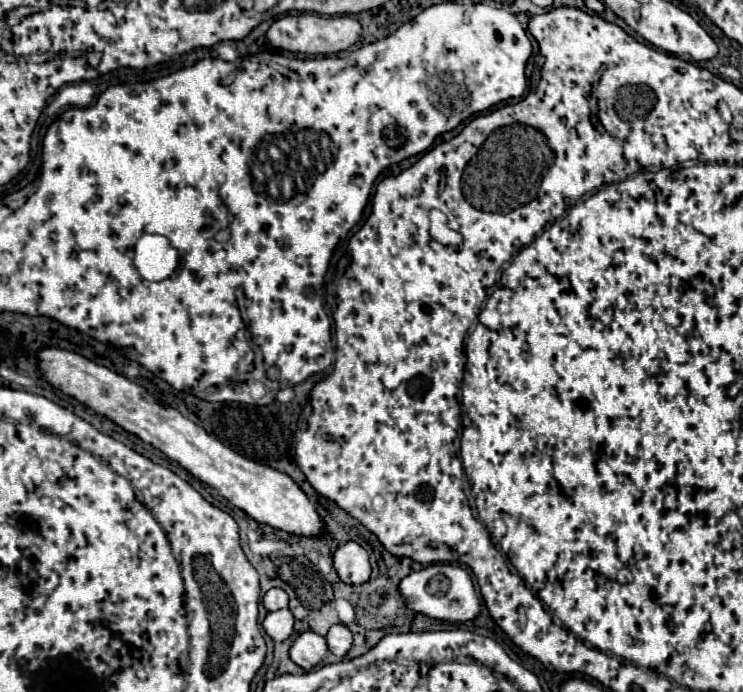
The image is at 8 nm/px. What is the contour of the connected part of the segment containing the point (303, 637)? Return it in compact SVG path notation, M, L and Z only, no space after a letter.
M302 632L294 640L294 644L290 648L290 658L300 668L310 670L324 658L326 652L328 652L328 644L326 644L326 640L320 634L316 634L316 632Z

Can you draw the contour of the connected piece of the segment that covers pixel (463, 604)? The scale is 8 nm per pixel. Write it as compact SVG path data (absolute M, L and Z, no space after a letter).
M436 562L412 572L400 582L400 592L404 596L404 602L414 612L426 614L436 620L448 620L448 622L466 622L478 616L480 600L476 596L472 578L460 565L448 562Z

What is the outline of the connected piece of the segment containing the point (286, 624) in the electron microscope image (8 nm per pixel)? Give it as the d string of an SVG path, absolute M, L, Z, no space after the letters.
M288 608L268 612L268 616L262 622L262 628L274 642L284 642L294 630L294 616Z

